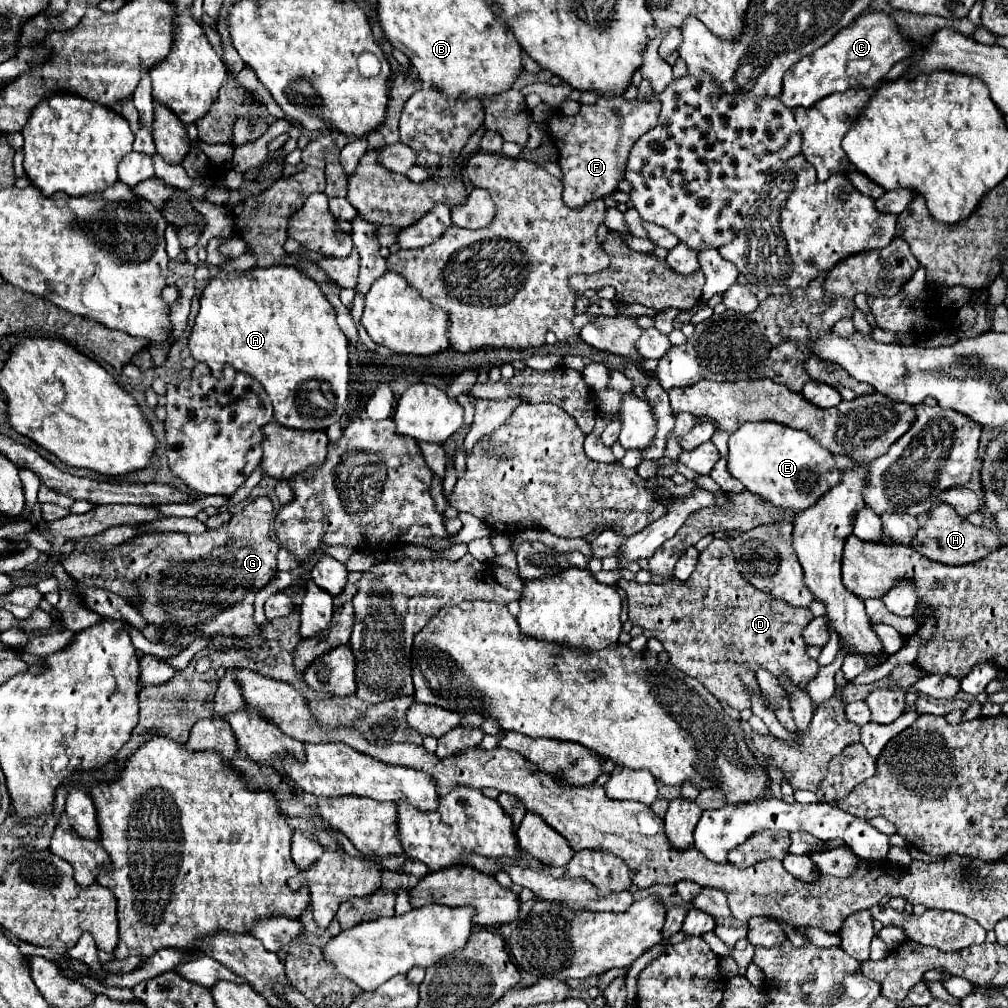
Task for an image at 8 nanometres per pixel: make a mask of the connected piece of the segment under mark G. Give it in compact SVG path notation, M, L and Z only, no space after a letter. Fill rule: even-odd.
M256 497L236 513L228 525L208 529L202 535L186 535L192 539L186 541L186 575L162 579L162 587L156 589L140 585L138 575L120 575L120 561L72 561L66 571L80 585L106 589L130 601L142 601L138 611L146 623L156 625L162 643L186 649L198 637L226 635L244 639L252 647L262 647L266 639L260 625L254 623L254 597L276 575L276 555L280 545L268 535L272 517L272 501L268 497Z

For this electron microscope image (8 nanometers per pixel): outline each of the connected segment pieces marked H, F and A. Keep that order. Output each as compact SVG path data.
M940 503L930 511L926 523L914 535L912 547L918 547L918 551L928 559L936 559L946 565L964 565L990 555L1000 547L1000 541L994 531L968 523L964 517L956 515L956 511L950 505Z
M654 95L650 103L640 97L634 101L600 97L594 105L582 105L580 113L574 117L554 115L550 121L550 137L560 153L558 163L564 173L564 201L568 207L582 209L586 203L618 191L630 149L646 131L656 127L658 111L658 95Z
M268 267L268 269L256 269L248 275L236 275L228 271L220 271L218 277L208 281L208 287L200 295L200 311L196 315L192 333L190 333L190 351L192 357L200 363L206 363L212 369L212 375L218 379L224 371L224 365L232 365L236 371L250 375L256 379L268 393L272 405L274 405L274 419L288 427L288 429L300 429L300 431L326 431L332 423L336 423L344 409L346 409L346 399L348 399L348 375L350 375L350 365L348 365L348 339L342 333L342 329L336 323L336 311L320 291L320 287L294 267Z

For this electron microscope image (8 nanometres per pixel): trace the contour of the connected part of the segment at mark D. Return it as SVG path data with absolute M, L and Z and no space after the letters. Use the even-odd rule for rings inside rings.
M714 539L702 553L696 565L696 571L690 575L688 581L664 581L664 583L646 583L640 585L636 581L624 581L618 583L628 597L628 617L632 625L638 625L642 629L650 629L654 637L664 645L664 651L668 653L668 661L684 671L684 675L694 677L700 681L718 701L724 701L732 709L748 709L752 693L744 687L744 683L738 677L738 669L746 667L750 671L756 671L758 667L768 669L774 677L780 677L782 673L802 691L806 691L806 685L812 677L818 673L818 663L808 657L806 643L802 639L804 627L812 621L812 613L802 607L790 607L788 603L782 603L778 599L770 599L770 595L758 591L756 587L750 587L746 579L736 569L734 553L728 547L726 539Z

